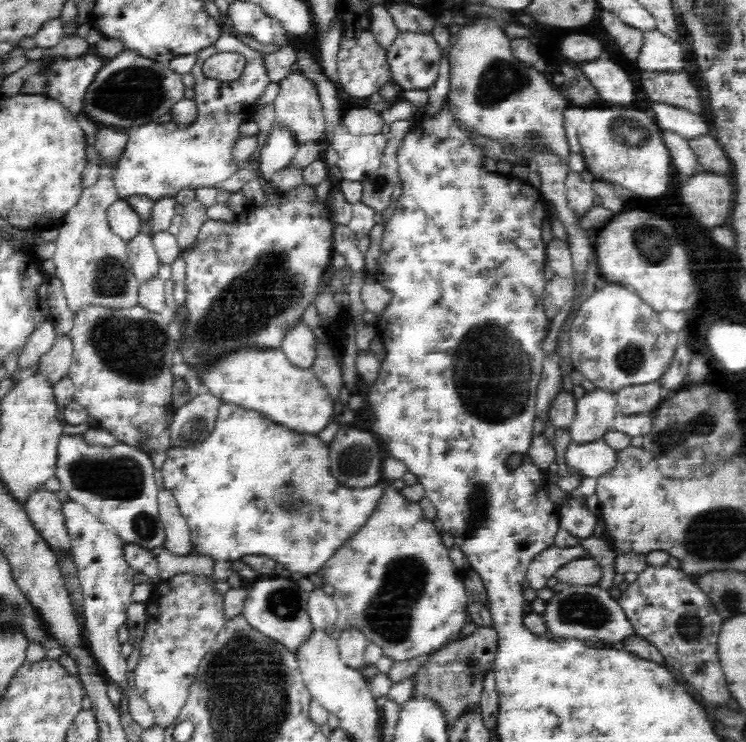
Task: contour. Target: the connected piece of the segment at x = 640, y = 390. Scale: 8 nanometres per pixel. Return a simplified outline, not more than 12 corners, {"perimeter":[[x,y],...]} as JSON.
{"perimeter":[[659,380],[615,392],[617,411],[654,412],[663,401]]}

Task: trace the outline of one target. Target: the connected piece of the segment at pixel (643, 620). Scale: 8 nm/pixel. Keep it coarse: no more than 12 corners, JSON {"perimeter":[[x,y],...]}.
{"perimeter":[[682,569],[622,584],[634,632],[706,704],[730,700],[723,618]]}

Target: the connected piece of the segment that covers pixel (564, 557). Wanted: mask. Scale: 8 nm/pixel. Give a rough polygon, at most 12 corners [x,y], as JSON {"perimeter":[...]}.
{"perimeter":[[580,544],[548,547],[529,564],[525,579],[534,590],[561,566],[586,558]]}

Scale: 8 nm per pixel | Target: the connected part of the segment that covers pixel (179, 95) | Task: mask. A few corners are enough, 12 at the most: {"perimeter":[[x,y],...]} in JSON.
{"perimeter":[[124,49],[83,112],[132,130],[188,96],[182,75]]}

